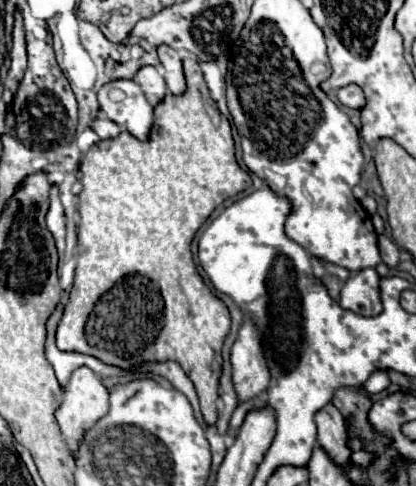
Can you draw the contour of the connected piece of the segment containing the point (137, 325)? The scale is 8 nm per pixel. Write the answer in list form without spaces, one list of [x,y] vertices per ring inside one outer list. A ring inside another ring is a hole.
[[[183,59],[183,67],[185,67],[185,79],[187,79],[187,89],[181,95],[173,95],[167,93],[163,97],[163,101],[155,107],[155,121],[149,133],[147,141],[139,141],[137,137],[133,137],[131,133],[123,131],[119,133],[119,137],[113,139],[105,139],[95,143],[83,157],[81,157],[81,171],[83,171],[83,191],[79,193],[79,241],[77,241],[77,269],[75,269],[75,283],[71,289],[71,297],[69,303],[65,305],[63,317],[59,321],[57,327],[57,347],[61,351],[79,351],[79,353],[87,353],[93,355],[105,363],[123,367],[123,369],[131,369],[135,365],[139,365],[141,361],[177,361],[183,371],[191,377],[191,381],[197,387],[197,395],[201,401],[201,411],[203,417],[209,425],[213,425],[217,421],[217,407],[215,401],[219,397],[217,389],[219,389],[219,377],[221,377],[221,349],[223,349],[223,341],[229,333],[231,327],[231,313],[227,309],[227,305],[213,295],[213,291],[205,285],[203,277],[199,275],[195,261],[193,261],[193,253],[191,253],[191,241],[195,237],[195,233],[199,231],[199,227],[207,221],[207,217],[219,207],[223,205],[225,199],[235,197],[237,193],[245,191],[247,187],[251,187],[251,177],[245,169],[239,167],[237,159],[235,159],[235,141],[233,141],[233,133],[231,133],[231,123],[227,117],[223,117],[215,105],[215,101],[209,95],[205,77],[199,69],[199,63],[193,59]]]

